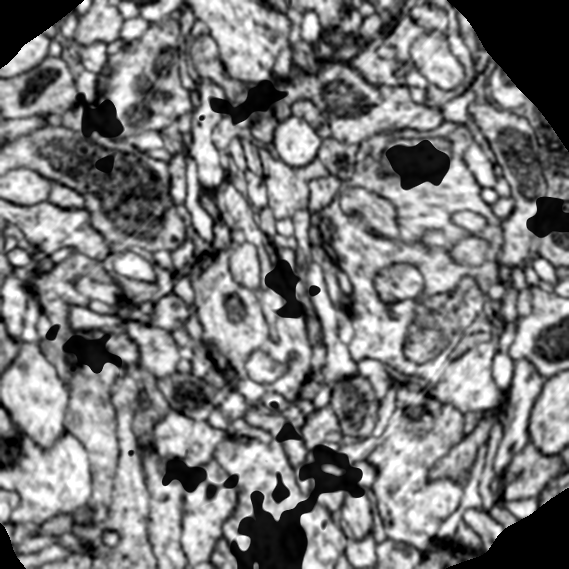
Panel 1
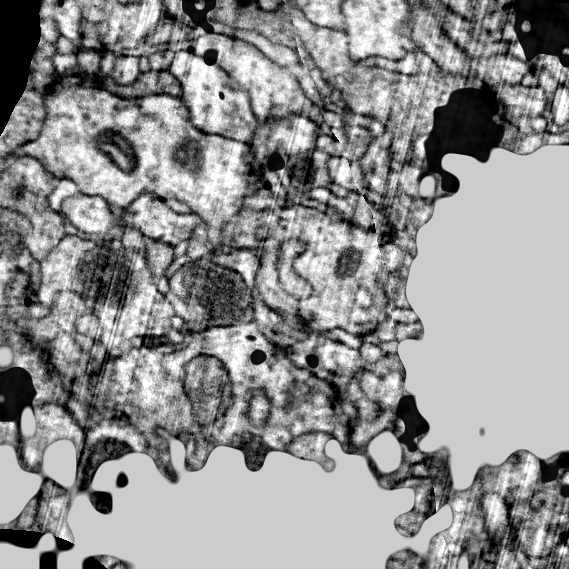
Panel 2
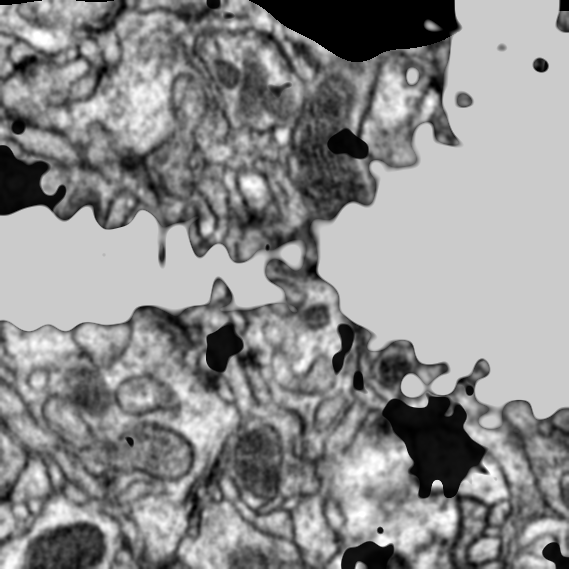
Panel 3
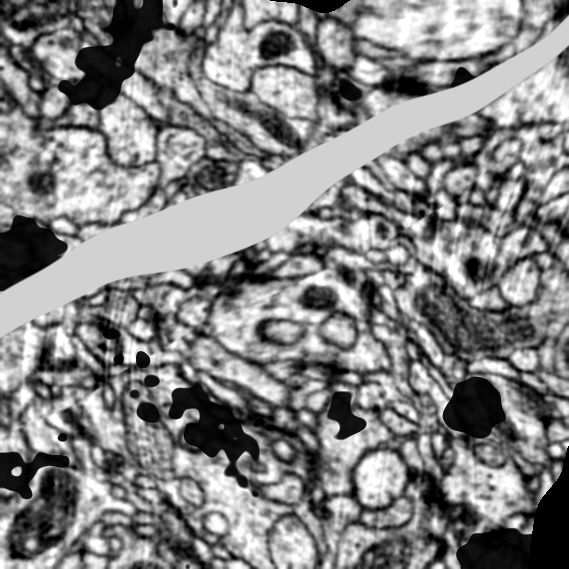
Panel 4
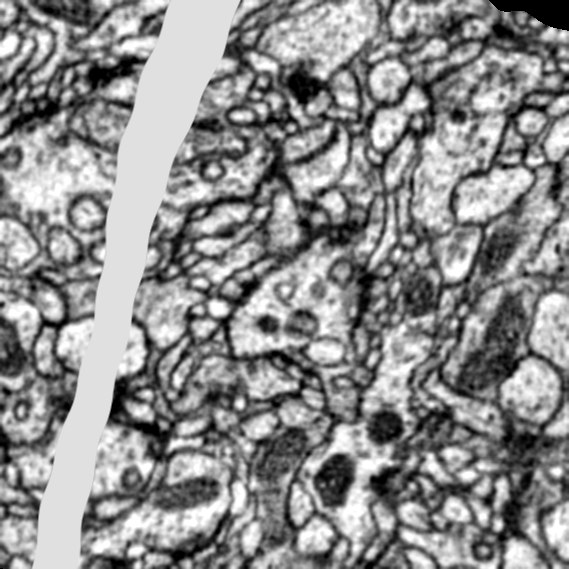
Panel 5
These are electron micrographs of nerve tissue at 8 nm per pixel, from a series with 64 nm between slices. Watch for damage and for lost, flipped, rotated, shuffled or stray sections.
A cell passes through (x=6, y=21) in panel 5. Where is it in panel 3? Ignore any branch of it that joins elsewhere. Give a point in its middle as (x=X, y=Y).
(x=0, y=528)

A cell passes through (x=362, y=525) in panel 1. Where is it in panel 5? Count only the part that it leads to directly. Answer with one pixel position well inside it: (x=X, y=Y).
(x=386, y=82)

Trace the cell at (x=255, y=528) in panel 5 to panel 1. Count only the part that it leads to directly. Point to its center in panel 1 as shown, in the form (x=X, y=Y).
(x=75, y=117)

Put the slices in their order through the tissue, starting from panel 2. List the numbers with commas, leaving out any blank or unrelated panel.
2, 3, 1, 4, 5

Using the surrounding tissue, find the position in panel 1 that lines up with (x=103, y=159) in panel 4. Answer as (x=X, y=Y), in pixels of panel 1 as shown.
(x=241, y=506)

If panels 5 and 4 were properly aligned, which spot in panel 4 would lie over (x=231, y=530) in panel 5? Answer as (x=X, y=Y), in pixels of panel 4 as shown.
(x=516, y=372)

